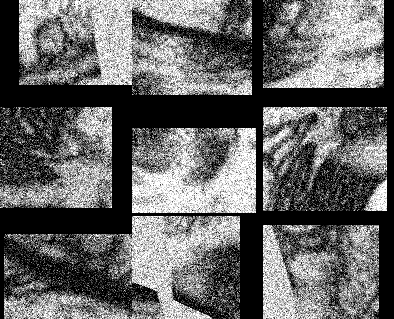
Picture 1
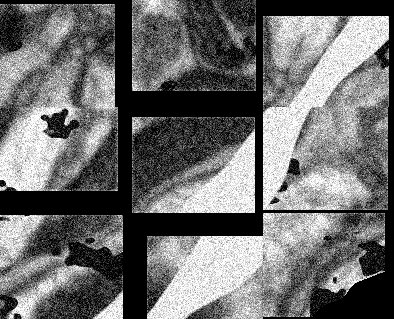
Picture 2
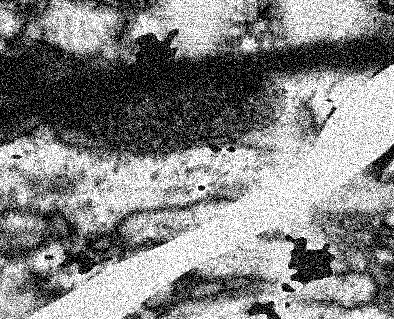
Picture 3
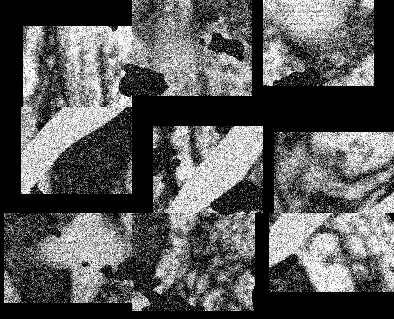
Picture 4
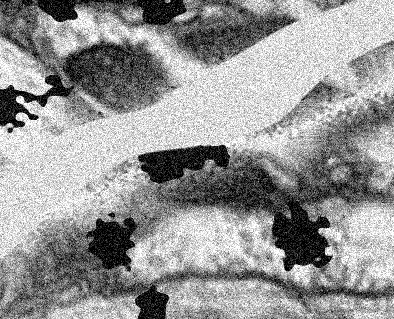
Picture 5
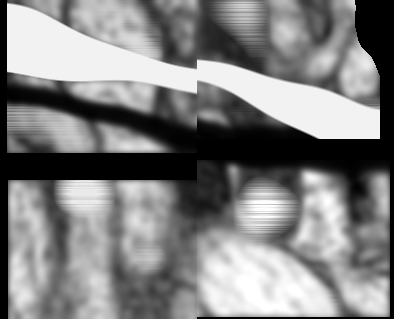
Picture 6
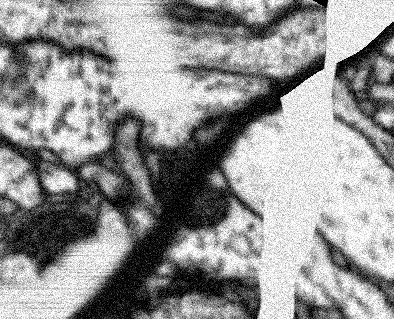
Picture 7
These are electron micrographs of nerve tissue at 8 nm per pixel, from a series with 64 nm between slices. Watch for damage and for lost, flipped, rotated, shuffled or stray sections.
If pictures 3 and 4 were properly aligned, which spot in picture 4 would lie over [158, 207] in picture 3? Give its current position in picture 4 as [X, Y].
[103, 83]

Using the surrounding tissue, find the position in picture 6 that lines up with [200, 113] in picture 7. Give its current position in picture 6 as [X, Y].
[152, 184]

